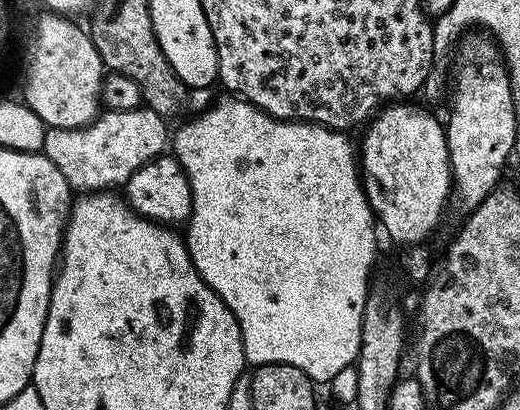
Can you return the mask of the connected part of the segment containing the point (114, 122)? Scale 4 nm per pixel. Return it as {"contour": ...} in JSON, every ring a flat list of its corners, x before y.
{"contour":[[149,108,137,110,103,109,87,126,65,130,59,126,47,129,41,153,45,154,78,192,102,192,129,182,141,166,159,157,168,146,167,119]]}

